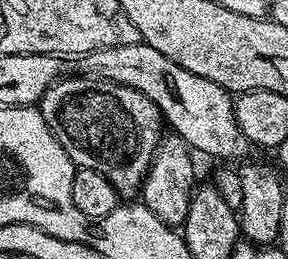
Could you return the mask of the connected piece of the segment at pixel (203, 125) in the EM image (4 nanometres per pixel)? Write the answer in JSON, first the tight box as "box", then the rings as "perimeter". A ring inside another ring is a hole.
{"box":[76,42,251,162],"perimeter":[[[143,42],[111,46],[87,53],[76,64],[76,71],[86,77],[134,88],[139,94],[151,98],[161,111],[164,123],[168,127],[170,124],[173,127],[170,129],[184,138],[194,153],[214,156],[221,160],[217,162],[241,162],[248,157],[245,155],[251,151],[251,145],[243,130],[239,130],[239,122],[235,122],[234,97],[211,82],[211,78],[199,78],[199,74],[191,74],[191,70],[183,70],[183,66],[171,62],[171,58],[163,58],[155,46]]]}

